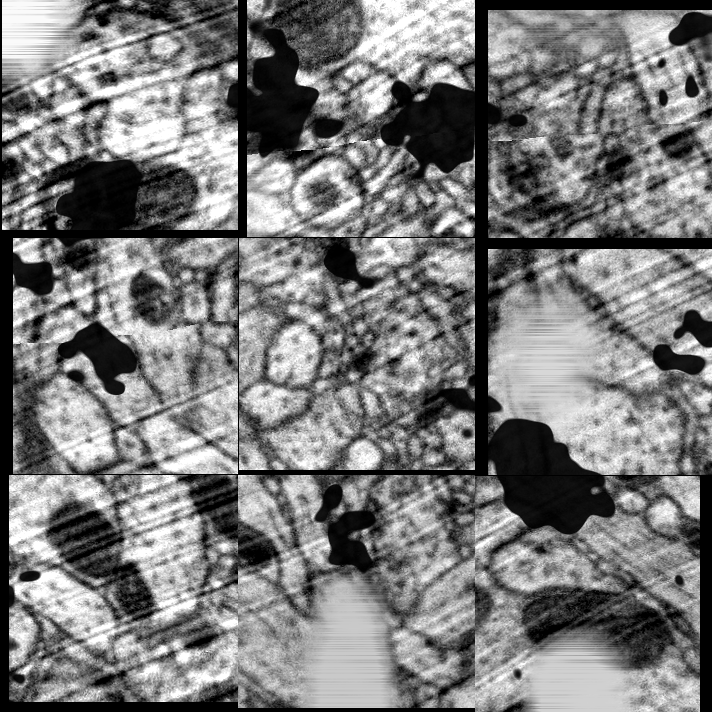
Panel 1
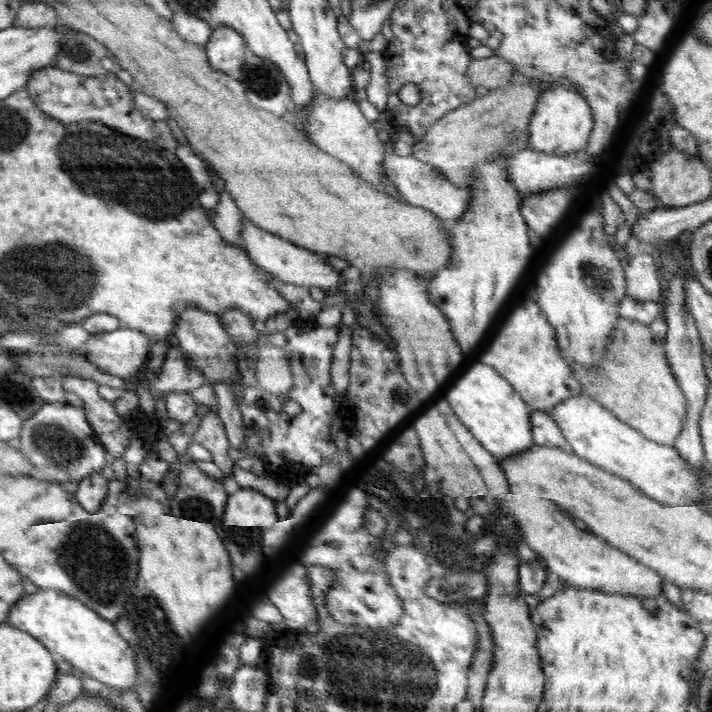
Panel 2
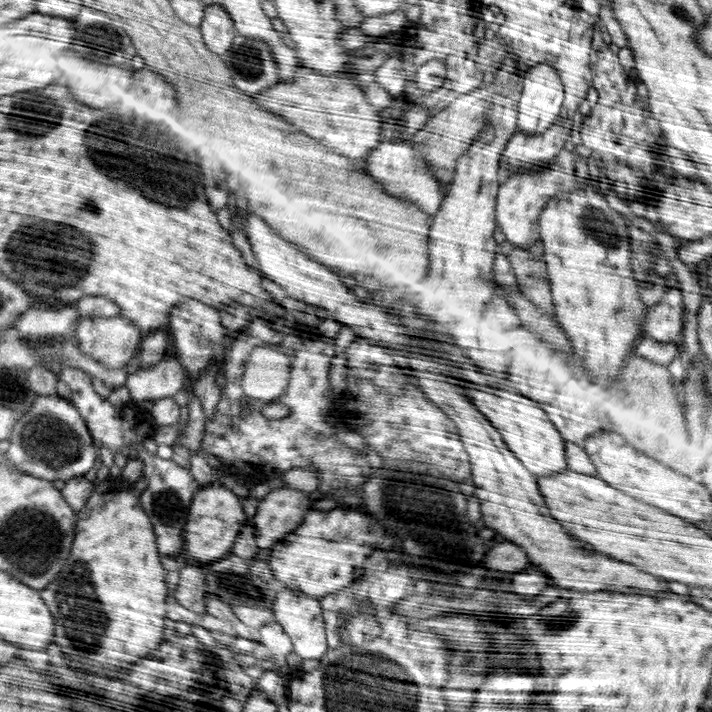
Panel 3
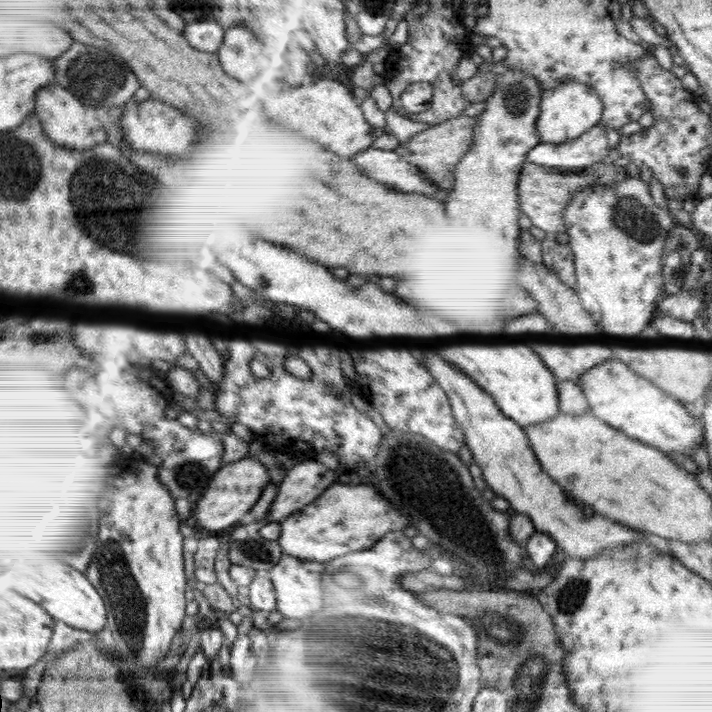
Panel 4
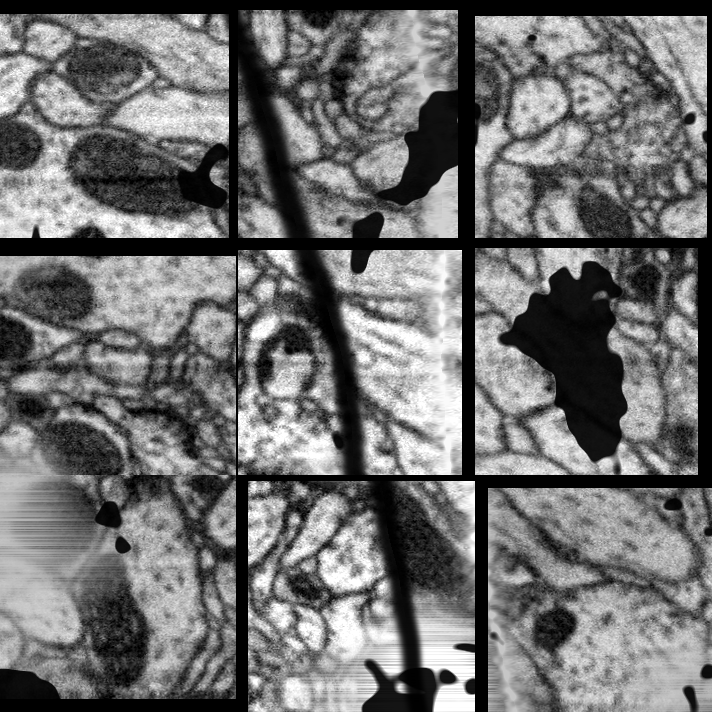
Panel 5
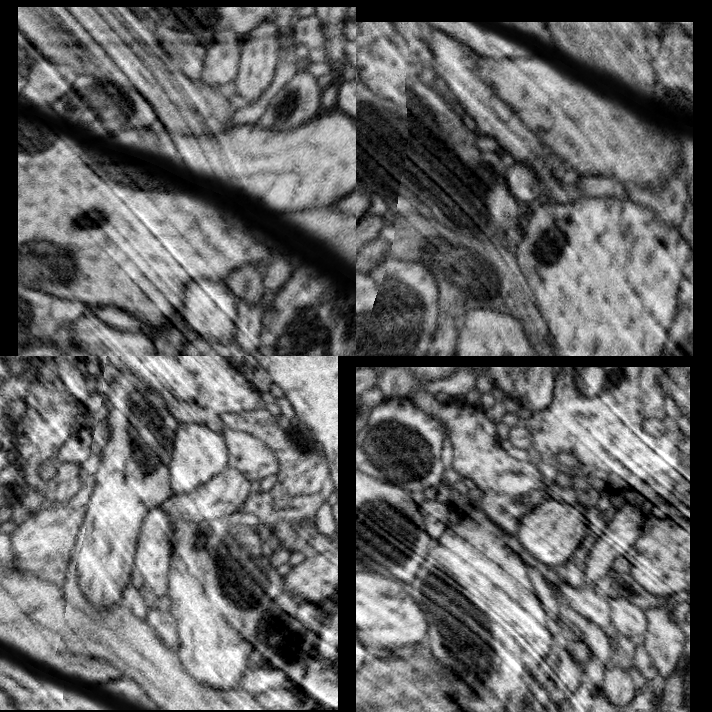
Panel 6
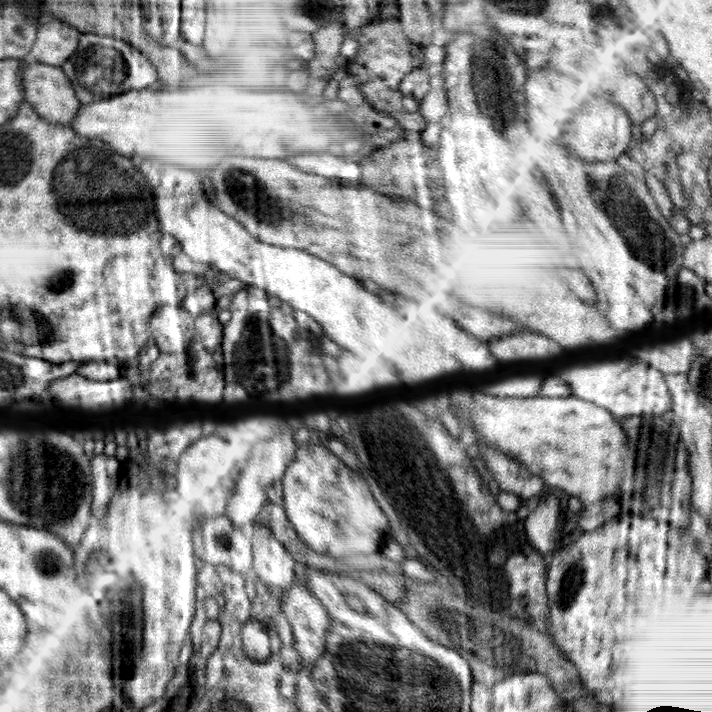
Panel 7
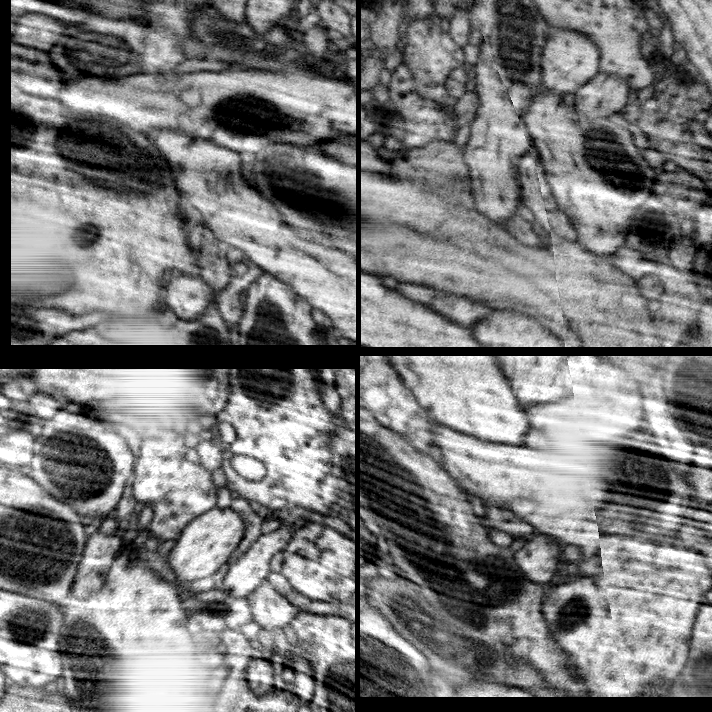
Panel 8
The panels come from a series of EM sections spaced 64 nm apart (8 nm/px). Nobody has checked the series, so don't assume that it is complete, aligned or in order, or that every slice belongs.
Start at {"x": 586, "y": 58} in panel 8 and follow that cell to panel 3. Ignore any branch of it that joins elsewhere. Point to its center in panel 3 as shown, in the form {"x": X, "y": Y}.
{"x": 542, "y": 95}

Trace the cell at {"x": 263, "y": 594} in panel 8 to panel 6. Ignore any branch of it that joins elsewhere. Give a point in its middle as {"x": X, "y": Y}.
{"x": 628, "y": 619}

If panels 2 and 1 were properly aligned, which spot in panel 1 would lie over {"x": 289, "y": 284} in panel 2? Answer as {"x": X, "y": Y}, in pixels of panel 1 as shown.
{"x": 537, "y": 37}

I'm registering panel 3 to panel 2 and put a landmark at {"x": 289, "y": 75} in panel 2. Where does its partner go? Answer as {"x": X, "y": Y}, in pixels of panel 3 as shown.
{"x": 271, "y": 59}

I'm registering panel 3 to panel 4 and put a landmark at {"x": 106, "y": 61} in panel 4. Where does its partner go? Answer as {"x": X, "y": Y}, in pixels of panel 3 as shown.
{"x": 110, "y": 27}

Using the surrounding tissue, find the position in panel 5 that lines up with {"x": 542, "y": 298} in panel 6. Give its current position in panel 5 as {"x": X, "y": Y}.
{"x": 554, "y": 672}

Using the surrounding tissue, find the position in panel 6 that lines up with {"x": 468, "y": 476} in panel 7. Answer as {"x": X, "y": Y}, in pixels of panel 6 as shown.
{"x": 453, "y": 118}

